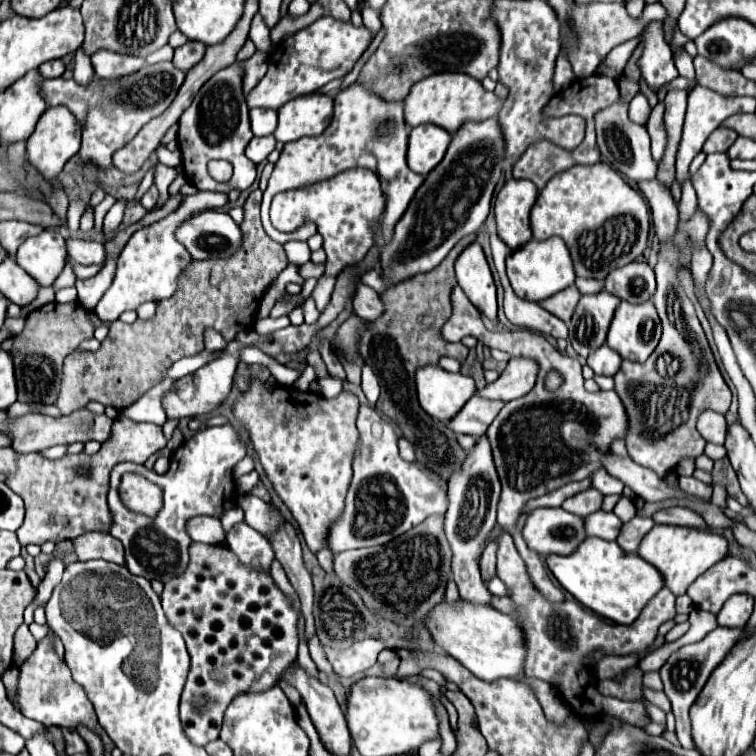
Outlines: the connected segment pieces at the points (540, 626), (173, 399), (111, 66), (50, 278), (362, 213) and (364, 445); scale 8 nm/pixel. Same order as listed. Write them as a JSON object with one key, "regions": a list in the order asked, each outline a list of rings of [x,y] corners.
{"regions":[[[[500,532],[494,542],[498,544],[498,578],[508,586],[510,598],[516,602],[516,606],[522,612],[522,630],[526,632],[526,648],[528,648],[528,658],[526,658],[526,676],[528,678],[540,678],[544,682],[556,684],[560,696],[572,706],[572,710],[578,716],[598,716],[598,714],[612,714],[618,716],[620,720],[626,720],[628,724],[646,726],[650,724],[650,718],[646,716],[646,710],[642,708],[642,702],[638,700],[620,700],[610,698],[610,696],[600,696],[596,692],[596,676],[590,672],[584,664],[582,658],[590,654],[592,650],[604,650],[604,654],[630,654],[630,652],[644,652],[656,638],[658,628],[676,616],[674,612],[674,600],[676,596],[668,590],[662,588],[654,600],[642,610],[642,616],[634,620],[630,626],[606,622],[598,614],[592,614],[590,610],[584,610],[582,604],[578,602],[566,602],[566,604],[546,604],[538,592],[534,592],[534,586],[530,584],[530,578],[526,576],[526,566],[512,542],[512,536],[508,532]]],[[[228,342],[226,354],[214,362],[208,362],[206,366],[198,368],[194,374],[188,374],[174,382],[174,386],[162,396],[162,406],[168,418],[194,418],[200,414],[208,414],[212,408],[216,408],[220,402],[224,402],[232,390],[232,376],[238,364],[238,350],[242,344]]],[[[98,50],[92,56],[92,66],[98,76],[126,76],[126,72],[136,72],[144,64],[146,64],[144,58],[108,52],[108,50]]],[[[44,230],[18,248],[16,260],[38,284],[52,286],[66,264],[66,240],[58,230]]],[[[350,168],[306,188],[288,190],[274,196],[270,218],[274,228],[280,232],[294,232],[306,222],[316,224],[324,238],[324,250],[328,256],[324,276],[338,276],[346,266],[360,262],[374,246],[376,226],[382,224],[384,208],[386,198],[378,174],[366,168]]],[[[360,406],[356,420],[360,442],[354,458],[354,474],[346,496],[346,508],[328,530],[326,546],[332,554],[386,544],[432,514],[444,514],[448,508],[446,480],[422,464],[410,464],[400,458],[398,430],[372,406]]]]}

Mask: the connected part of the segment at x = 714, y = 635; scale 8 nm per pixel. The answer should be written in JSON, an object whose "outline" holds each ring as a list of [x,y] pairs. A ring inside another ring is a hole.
{"outline":[[[716,628],[712,630],[706,638],[702,638],[700,642],[682,646],[680,650],[676,650],[668,662],[660,668],[660,678],[664,682],[664,692],[672,702],[672,712],[676,716],[676,736],[680,740],[680,744],[684,748],[694,748],[692,736],[690,736],[690,718],[688,718],[688,710],[694,704],[694,700],[698,698],[700,690],[704,688],[708,676],[712,674],[712,670],[726,658],[726,654],[730,652],[730,648],[734,646],[734,640],[738,640],[738,636],[742,634],[742,630],[738,628],[738,632],[730,632],[728,628]]]}

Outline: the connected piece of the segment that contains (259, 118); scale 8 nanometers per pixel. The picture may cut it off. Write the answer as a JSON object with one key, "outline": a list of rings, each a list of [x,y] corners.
{"outline":[[[254,108],[250,110],[250,124],[252,124],[254,136],[272,136],[278,126],[278,114],[276,110]]]}

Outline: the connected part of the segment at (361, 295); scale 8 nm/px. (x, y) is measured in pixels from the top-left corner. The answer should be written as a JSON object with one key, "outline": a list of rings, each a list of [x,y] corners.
{"outline":[[[362,282],[356,286],[356,294],[352,298],[352,306],[354,306],[356,316],[366,318],[366,320],[378,318],[382,314],[382,310],[384,310],[378,292],[372,290],[370,286],[362,284]]]}

